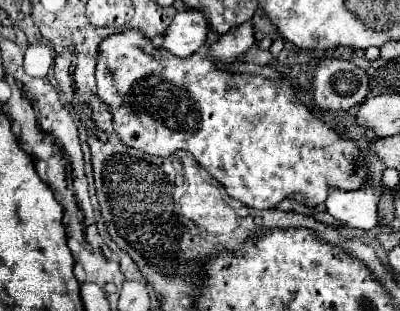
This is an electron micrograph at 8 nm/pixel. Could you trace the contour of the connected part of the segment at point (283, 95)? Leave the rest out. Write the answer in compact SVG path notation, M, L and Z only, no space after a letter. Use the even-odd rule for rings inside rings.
M127 29L125 33L109 35L101 41L97 91L109 105L115 133L125 145L162 158L179 149L193 153L201 167L205 167L205 171L215 177L231 197L243 201L247 207L273 209L285 197L301 195L305 205L313 209L327 199L327 189L331 185L345 191L361 187L361 181L353 181L353 175L357 173L357 157L363 159L357 141L339 135L331 125L315 117L313 111L295 97L287 79L273 81L263 75L227 73L211 59L199 55L179 59L163 47L153 47L139 29Z

